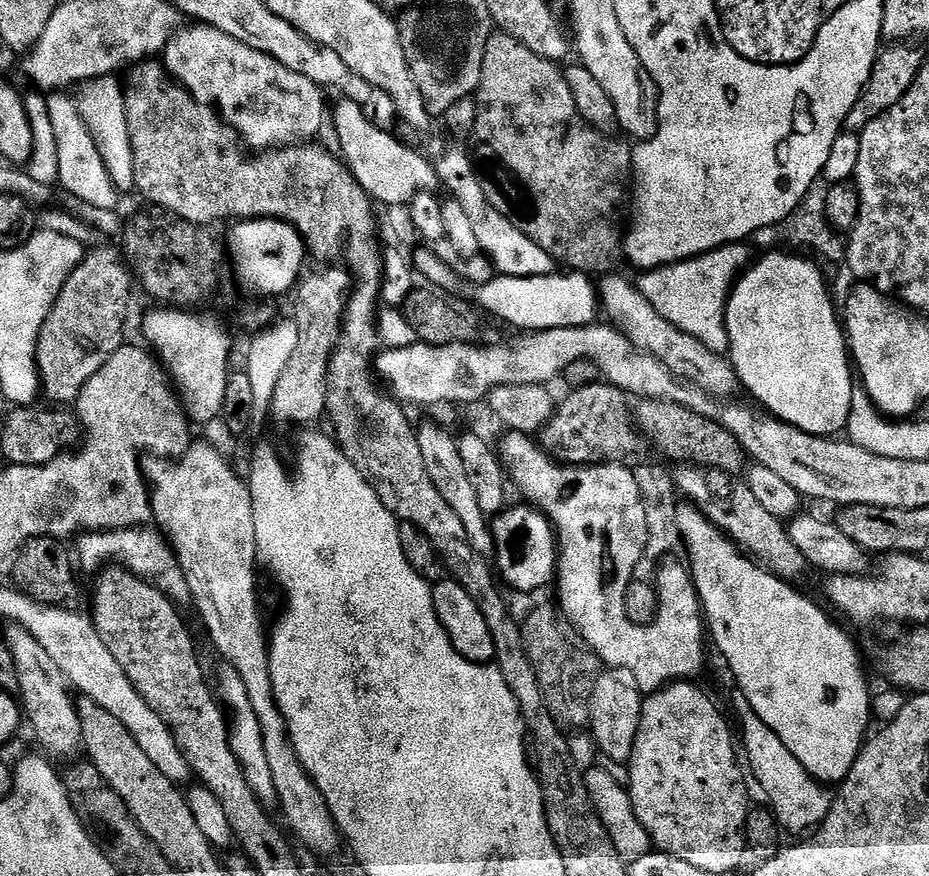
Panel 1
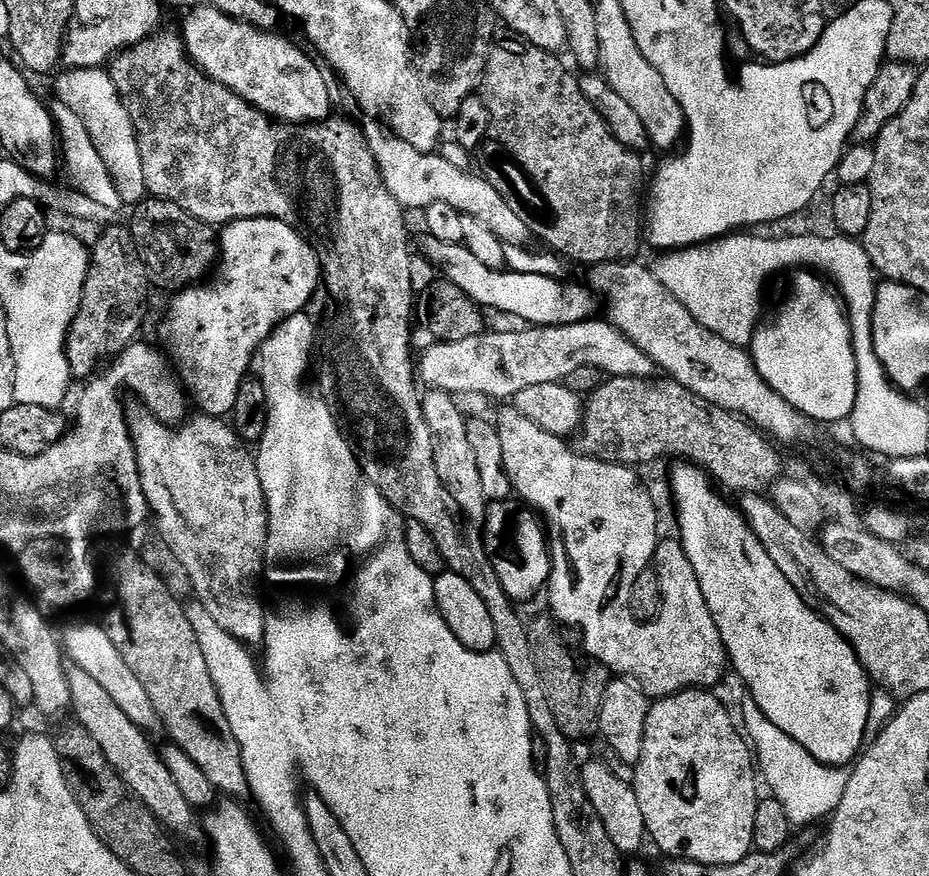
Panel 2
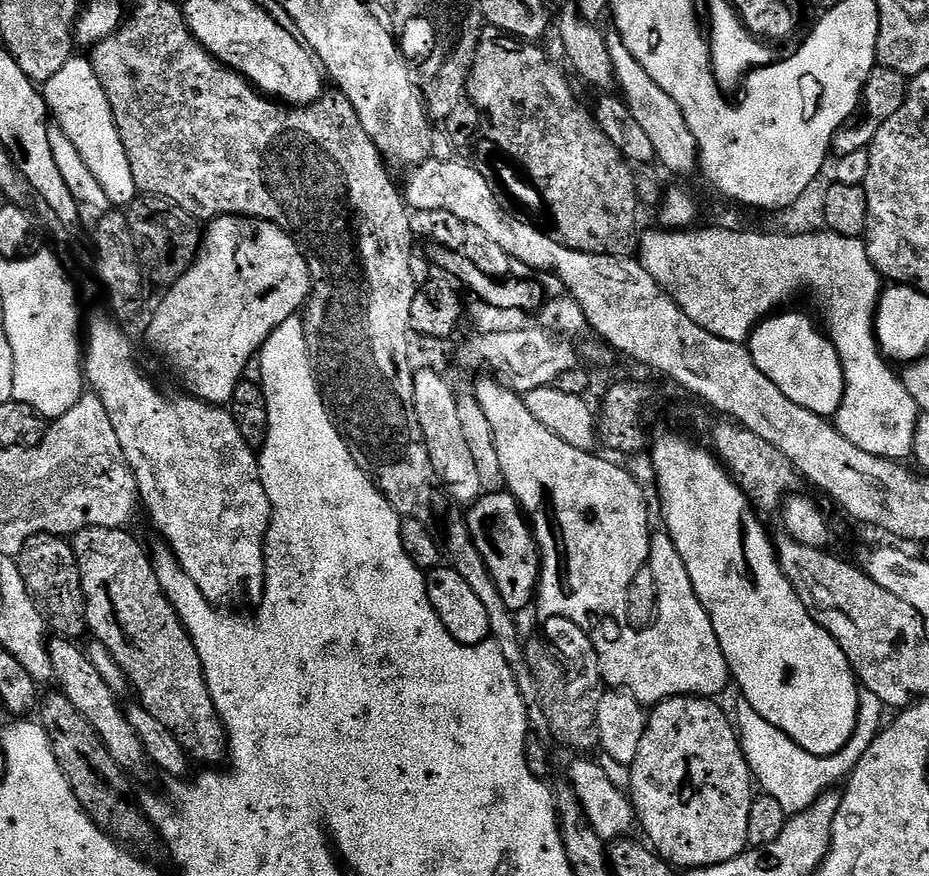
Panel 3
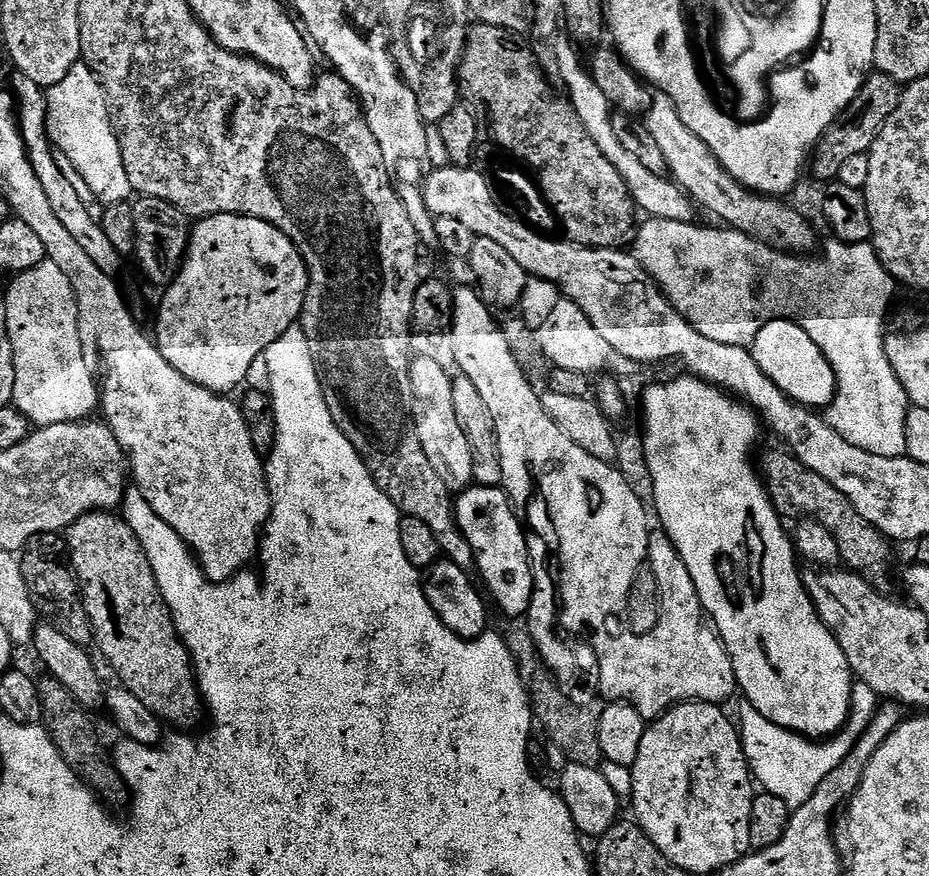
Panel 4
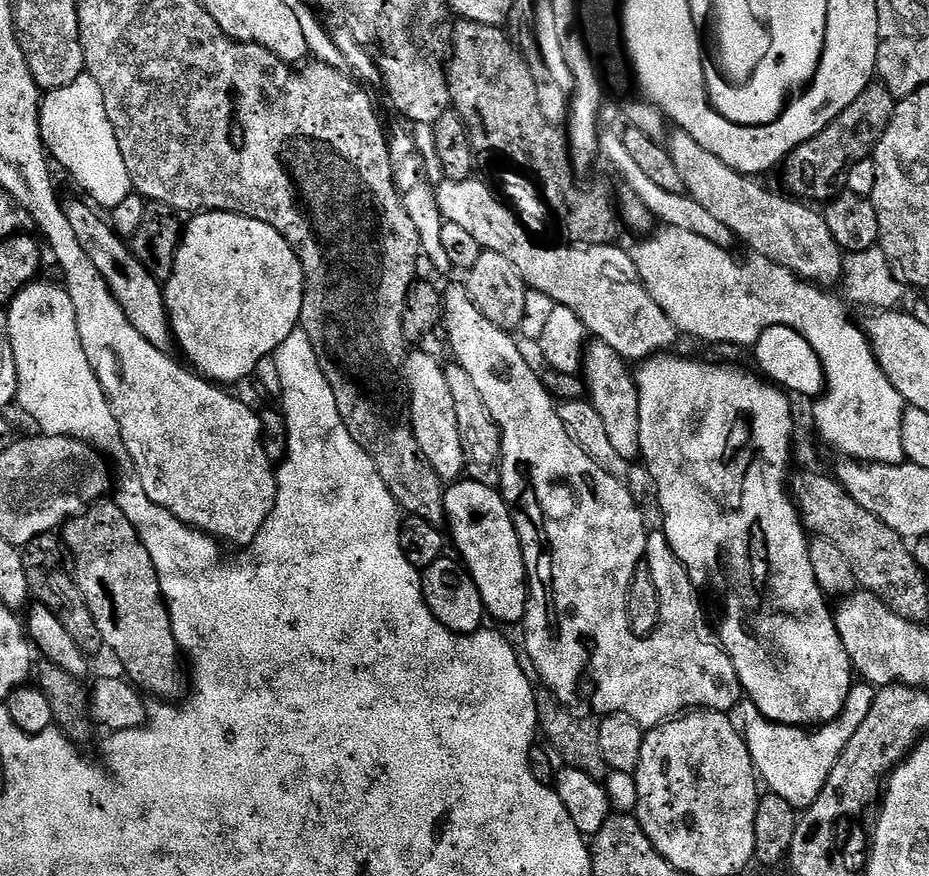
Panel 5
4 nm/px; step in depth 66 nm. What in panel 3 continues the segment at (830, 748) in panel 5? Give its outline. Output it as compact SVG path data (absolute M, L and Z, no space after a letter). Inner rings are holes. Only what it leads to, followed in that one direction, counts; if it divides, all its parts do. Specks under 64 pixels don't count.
M861 691L860 717L856 719L856 735L853 736L852 741L838 754L815 756L802 750L802 746L798 746L789 736L782 734L782 730L770 726L770 722L766 722L762 714L755 712L748 700L740 698L737 701L734 724L738 729L748 767L752 769L755 783L759 787L761 784L764 787L761 789L767 795L773 796L786 814L804 812L820 797L821 793L833 787L831 784L835 780L843 781L882 731L882 723L880 724L882 705L879 698L873 692Z

